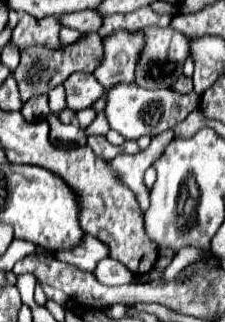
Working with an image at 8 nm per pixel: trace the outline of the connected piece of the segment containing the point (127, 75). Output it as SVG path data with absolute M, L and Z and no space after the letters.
M118 31L104 41L104 61L94 77L104 89L112 89L120 83L134 81L134 67L138 63L138 51L142 51L142 31L128 33Z

